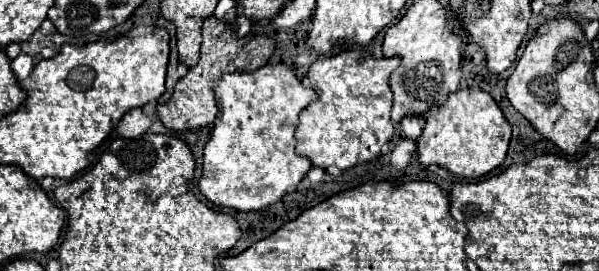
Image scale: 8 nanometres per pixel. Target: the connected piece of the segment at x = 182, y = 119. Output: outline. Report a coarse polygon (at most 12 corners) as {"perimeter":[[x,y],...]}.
{"perimeter":[[203,21],[201,59],[157,117],[171,131],[211,127],[213,83],[267,65],[275,41]]}

